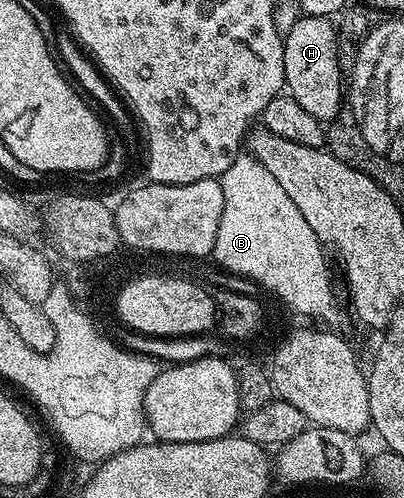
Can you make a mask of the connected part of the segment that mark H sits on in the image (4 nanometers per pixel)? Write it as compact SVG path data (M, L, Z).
M299 16L299 19L291 26L291 31L286 31L283 39L283 63L285 64L285 83L286 93L305 112L312 116L317 116L317 120L324 124L333 122L334 117L345 105L345 75L339 68L339 36L337 26L330 17L327 16Z

